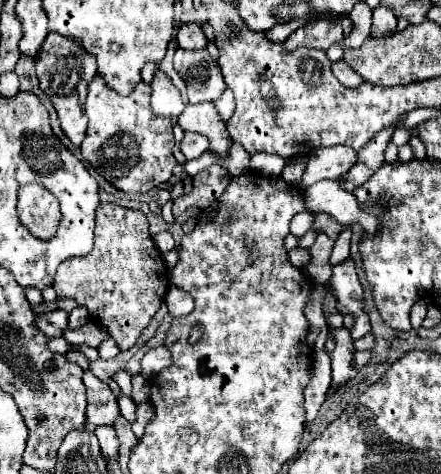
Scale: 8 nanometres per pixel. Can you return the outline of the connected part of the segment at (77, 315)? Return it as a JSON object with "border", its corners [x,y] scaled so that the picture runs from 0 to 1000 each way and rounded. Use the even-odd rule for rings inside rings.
{"border":[[[170,648],[161,660],[156,660],[156,690],[161,694],[175,694],[193,681],[202,681],[206,669],[202,669],[202,656],[193,648]]]}

